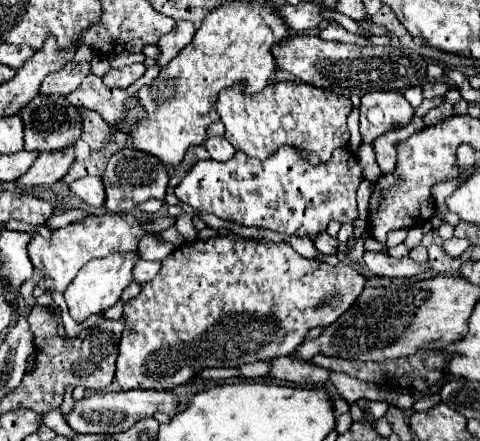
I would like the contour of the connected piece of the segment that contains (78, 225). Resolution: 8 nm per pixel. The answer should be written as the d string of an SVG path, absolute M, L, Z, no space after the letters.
M102 214L102 216L86 216L78 222L72 222L64 228L58 228L52 232L50 238L42 238L40 234L32 234L32 240L28 242L28 258L34 266L34 270L42 276L40 288L64 292L72 278L78 274L78 270L94 260L104 258L112 252L136 252L140 238L146 234L146 230L140 226L140 222L130 214Z

